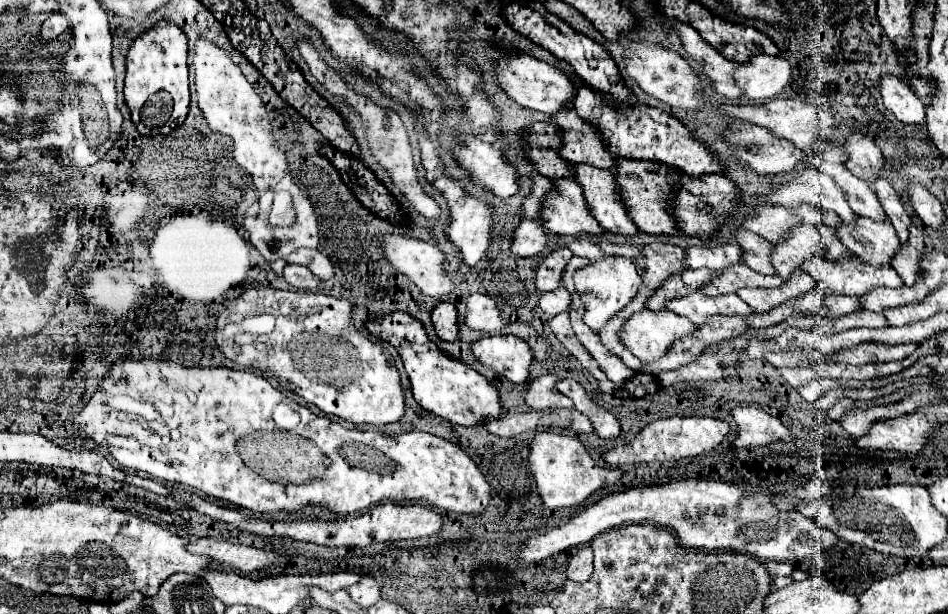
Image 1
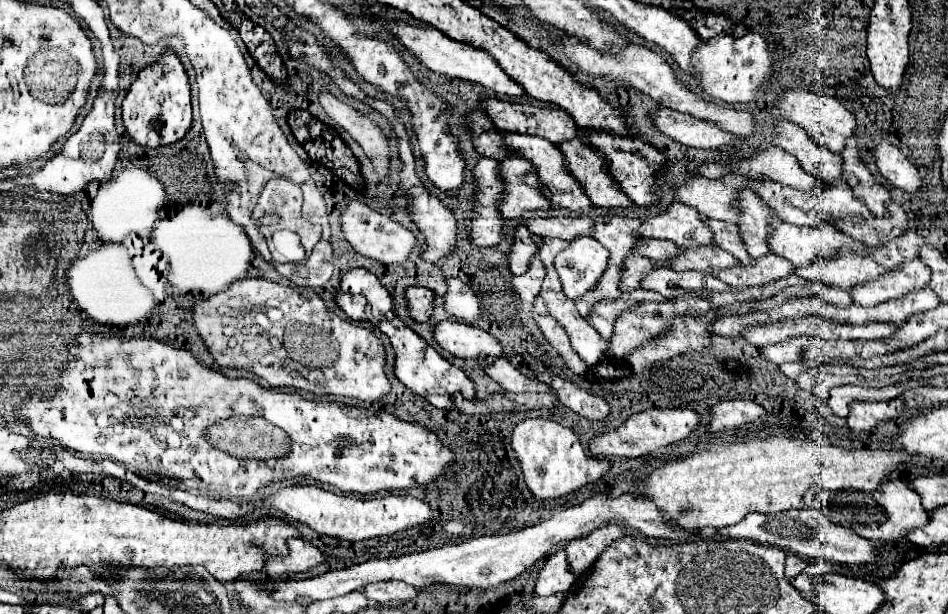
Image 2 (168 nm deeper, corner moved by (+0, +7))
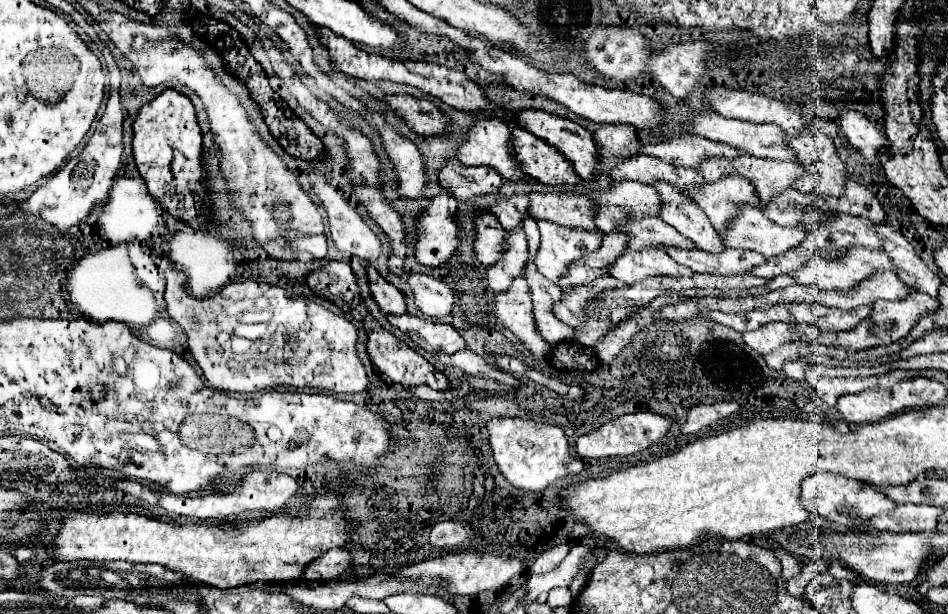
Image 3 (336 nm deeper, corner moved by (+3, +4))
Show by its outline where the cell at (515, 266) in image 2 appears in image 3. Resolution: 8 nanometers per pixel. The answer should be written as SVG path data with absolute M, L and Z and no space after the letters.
M482 214L476 224L476 242L474 242L476 258L484 266L498 264L502 254L508 250L506 230L492 214Z

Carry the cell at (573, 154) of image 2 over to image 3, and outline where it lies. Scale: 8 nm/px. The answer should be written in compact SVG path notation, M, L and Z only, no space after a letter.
M512 128L512 144L520 170L534 180L558 188L580 184L580 176L572 170L572 164L564 160L566 156L562 156L550 144L544 144L544 140L532 132L524 128Z

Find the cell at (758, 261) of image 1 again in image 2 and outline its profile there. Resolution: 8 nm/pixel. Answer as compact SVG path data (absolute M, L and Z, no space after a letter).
M703 217L703 225L707 225L715 237L715 245L729 251L739 263L749 263L751 257L749 253L745 251L743 243L741 243L741 235L739 235L739 229L733 225L733 223L727 223L727 221L715 221L715 219L709 219L709 217Z

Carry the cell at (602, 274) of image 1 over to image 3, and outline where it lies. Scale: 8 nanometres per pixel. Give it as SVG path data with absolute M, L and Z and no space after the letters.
M538 220L538 230L540 252L536 256L536 268L554 284L558 284L558 280L568 272L570 264L602 246L602 236L598 234L576 232L574 228L564 228L548 220Z

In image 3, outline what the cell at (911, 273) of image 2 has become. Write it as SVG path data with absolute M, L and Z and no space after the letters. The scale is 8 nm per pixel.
M854 248L848 256L842 256L840 260L824 260L822 256L814 256L812 260L808 260L808 264L804 264L804 268L794 272L792 278L796 278L800 284L806 284L806 286L814 284L820 290L850 292L862 280L868 280L876 272L884 272L884 270L894 272L894 262L886 252L878 252L878 250L870 250L870 248Z

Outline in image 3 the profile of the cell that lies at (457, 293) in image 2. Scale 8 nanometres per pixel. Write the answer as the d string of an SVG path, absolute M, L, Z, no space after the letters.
M410 274L408 284L414 290L416 306L424 316L442 318L452 314L456 304L456 294L446 282L426 274Z

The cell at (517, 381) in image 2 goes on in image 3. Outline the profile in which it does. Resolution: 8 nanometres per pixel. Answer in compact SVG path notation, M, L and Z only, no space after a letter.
M460 350L456 354L436 354L440 358L440 362L462 368L468 376L478 376L478 378L492 378L496 382L502 382L500 374L478 354L474 354L472 350Z

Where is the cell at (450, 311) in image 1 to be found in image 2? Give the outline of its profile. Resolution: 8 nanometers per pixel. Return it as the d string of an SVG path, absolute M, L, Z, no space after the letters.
M409 287L405 289L407 299L407 313L413 321L425 323L429 321L431 309L433 309L433 291L425 287Z

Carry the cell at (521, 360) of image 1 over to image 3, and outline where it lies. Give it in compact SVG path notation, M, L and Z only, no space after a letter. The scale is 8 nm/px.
M410 314L388 316L388 320L394 326L398 326L402 332L406 332L416 346L420 346L428 352L454 354L454 352L466 348L464 338L450 324L428 322L428 320L422 320L418 316L410 316Z

